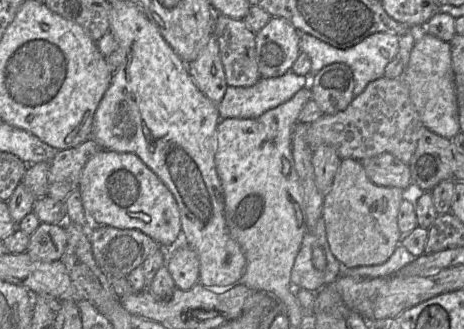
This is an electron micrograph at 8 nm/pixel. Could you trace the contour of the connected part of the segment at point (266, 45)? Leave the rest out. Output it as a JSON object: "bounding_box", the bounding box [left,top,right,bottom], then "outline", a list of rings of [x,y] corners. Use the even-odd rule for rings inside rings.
{"bounding_box":[255,17,300,78],"outline":[[[271,17],[255,35],[261,78],[279,77],[292,69],[300,51],[300,32],[286,19]]]}

